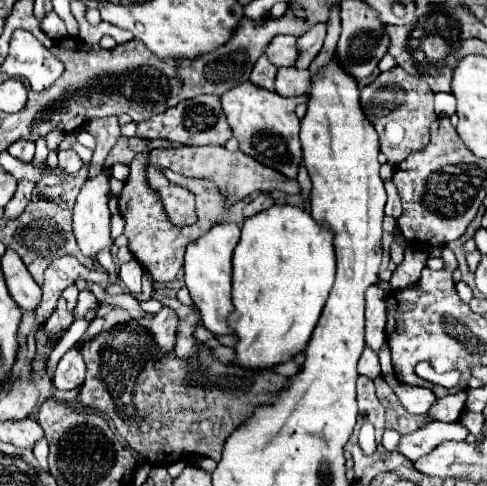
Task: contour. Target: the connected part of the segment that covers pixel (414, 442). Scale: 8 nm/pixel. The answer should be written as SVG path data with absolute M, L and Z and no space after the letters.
M434 421L432 425L426 425L410 435L404 435L398 445L398 451L410 461L414 461L414 459L420 459L432 453L442 441L464 441L469 433L469 430L460 421L454 423Z

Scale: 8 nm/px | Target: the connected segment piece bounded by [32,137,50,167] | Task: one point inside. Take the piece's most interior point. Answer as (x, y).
(42, 151)

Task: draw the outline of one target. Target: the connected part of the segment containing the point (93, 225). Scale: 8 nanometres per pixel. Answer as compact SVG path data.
M102 171L96 179L84 183L74 205L74 235L82 255L96 257L102 249L114 245L110 237L110 211L108 211L108 177Z

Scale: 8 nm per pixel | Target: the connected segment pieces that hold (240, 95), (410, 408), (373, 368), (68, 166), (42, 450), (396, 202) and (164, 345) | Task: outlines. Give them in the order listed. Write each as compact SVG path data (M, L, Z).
M244 81L238 87L228 89L220 95L222 111L228 119L228 125L238 139L238 147L242 153L250 155L258 163L272 167L288 177L296 177L302 147L300 147L300 119L296 117L294 109L298 103L308 103L308 93L300 97L282 97L276 91L268 91L264 87L254 85L252 81Z
M382 361L382 373L386 383L392 387L392 391L396 393L396 397L400 399L402 407L408 413L420 415L420 413L428 413L430 407L438 401L438 397L426 389L426 387L412 387L412 385L400 385L400 381L396 381L396 377L392 375L392 371L386 371L388 365Z
M364 349L360 361L358 361L358 373L366 375L370 379L376 379L380 375L380 363L378 363L378 355L372 349Z
M66 149L66 151L58 151L58 163L66 173L76 173L84 163L78 157L78 153L74 149Z
M42 437L42 439L38 439L36 443L34 443L34 455L36 455L36 459L40 461L40 465L44 465L44 467L48 467L48 441Z
M392 179L386 181L386 193L388 193L388 201L386 201L386 215L392 215L392 217L400 217L402 213L402 207L400 207L400 195L396 191L396 185Z
M162 307L160 313L148 323L148 331L152 331L156 343L160 345L160 353L172 351L176 343L176 327L178 327L178 315L172 307Z

